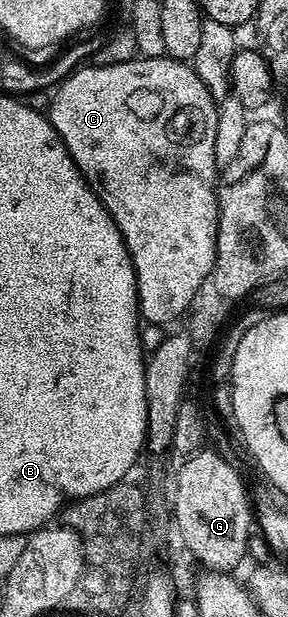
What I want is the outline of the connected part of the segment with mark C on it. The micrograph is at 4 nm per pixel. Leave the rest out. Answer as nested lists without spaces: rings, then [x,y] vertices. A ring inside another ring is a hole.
[[[143,57],[133,61],[116,63],[115,65],[91,64],[90,69],[79,67],[57,86],[54,98],[50,101],[48,116],[52,127],[60,135],[64,147],[72,155],[76,167],[84,175],[88,184],[97,186],[100,203],[112,215],[120,235],[130,252],[132,267],[136,275],[138,288],[138,312],[143,322],[151,321],[154,325],[166,325],[174,321],[182,312],[193,306],[195,298],[207,284],[208,278],[214,271],[214,256],[216,255],[216,239],[218,238],[218,195],[216,192],[216,129],[217,104],[214,103],[208,87],[201,82],[200,75],[193,64],[177,61],[171,57]]]

